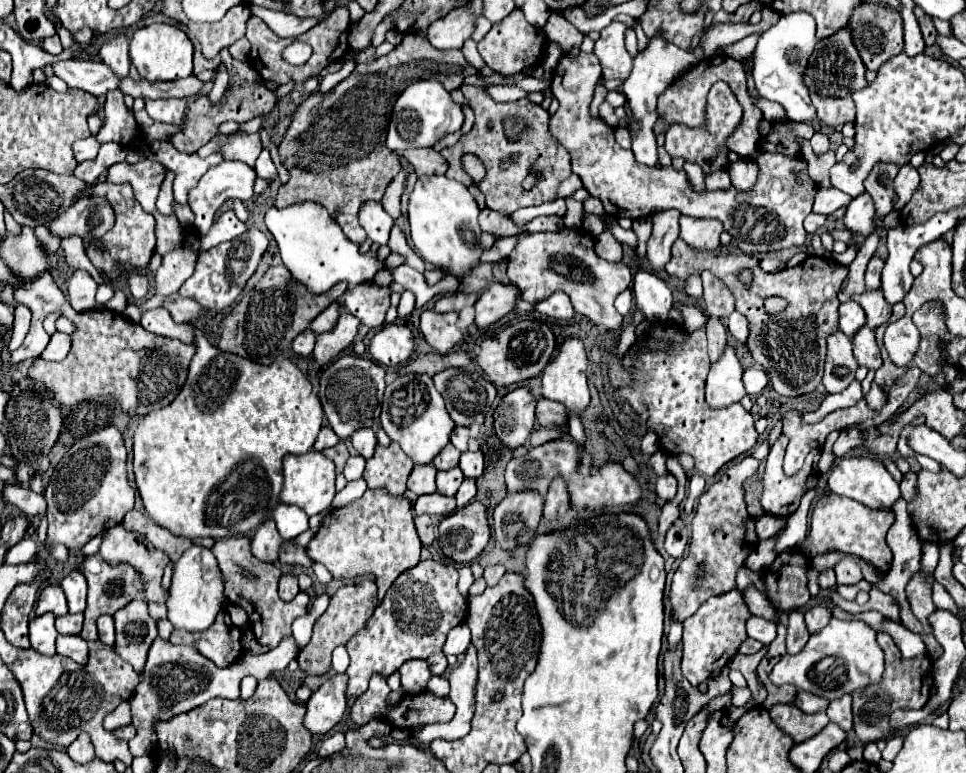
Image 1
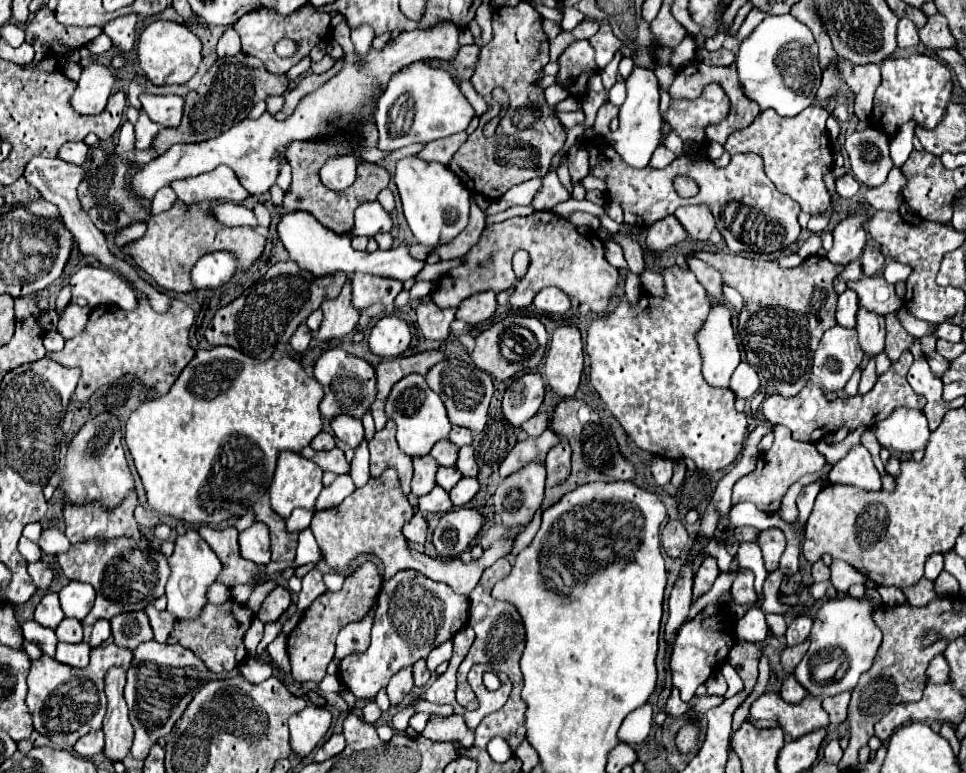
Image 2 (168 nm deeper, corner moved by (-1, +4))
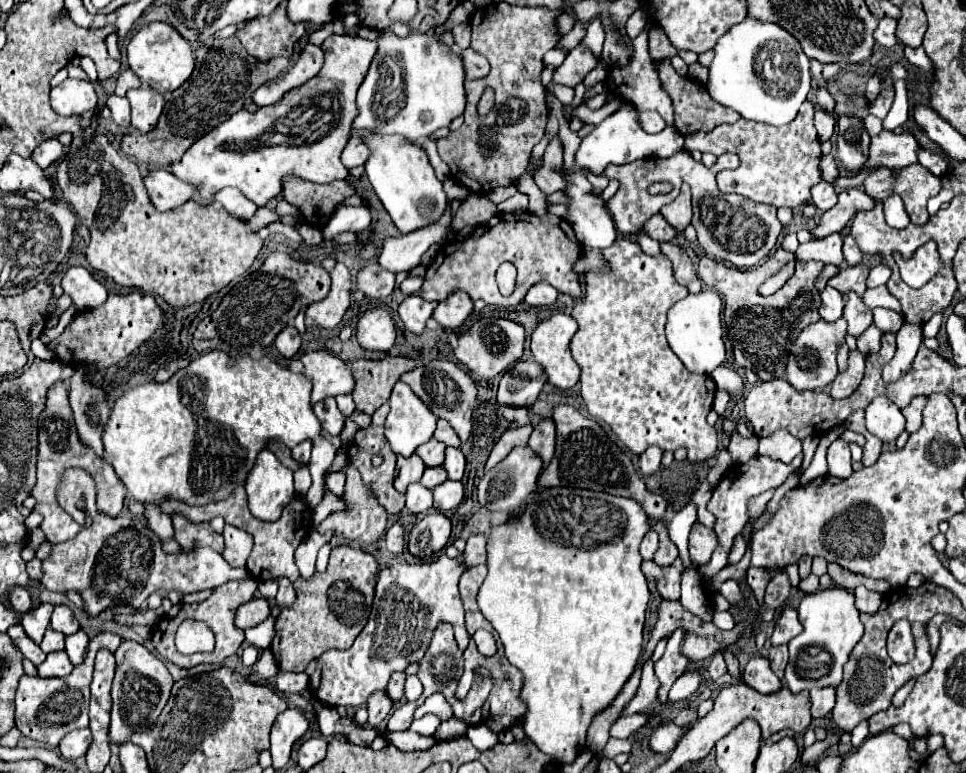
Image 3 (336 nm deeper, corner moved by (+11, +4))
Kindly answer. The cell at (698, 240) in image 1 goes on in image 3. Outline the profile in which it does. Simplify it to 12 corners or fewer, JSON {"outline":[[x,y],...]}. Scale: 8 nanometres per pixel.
{"outline":[[687,184],[661,214],[679,232],[691,224],[691,192]]}

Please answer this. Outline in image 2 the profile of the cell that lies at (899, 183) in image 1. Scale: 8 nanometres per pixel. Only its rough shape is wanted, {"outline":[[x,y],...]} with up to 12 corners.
{"outline":[[901,168],[869,188],[865,202],[875,210],[895,212],[907,186]]}

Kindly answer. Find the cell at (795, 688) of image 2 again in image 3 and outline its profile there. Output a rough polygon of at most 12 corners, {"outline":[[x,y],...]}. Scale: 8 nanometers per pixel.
{"outline":[[765,656],[751,658],[741,680],[761,694],[781,688]]}

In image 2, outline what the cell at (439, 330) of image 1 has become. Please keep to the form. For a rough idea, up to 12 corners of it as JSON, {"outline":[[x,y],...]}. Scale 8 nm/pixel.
{"outline":[[433,302],[417,308],[417,326],[427,340],[445,340],[455,308]]}

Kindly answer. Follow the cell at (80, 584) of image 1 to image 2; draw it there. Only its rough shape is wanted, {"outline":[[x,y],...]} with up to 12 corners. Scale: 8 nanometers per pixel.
{"outline":[[71,580],[59,600],[65,616],[83,620],[95,588]]}

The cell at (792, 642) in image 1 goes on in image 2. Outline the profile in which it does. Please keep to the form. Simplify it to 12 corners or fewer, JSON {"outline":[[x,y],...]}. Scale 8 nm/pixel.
{"outline":[[795,616],[785,638],[787,646],[807,640],[813,620]]}

